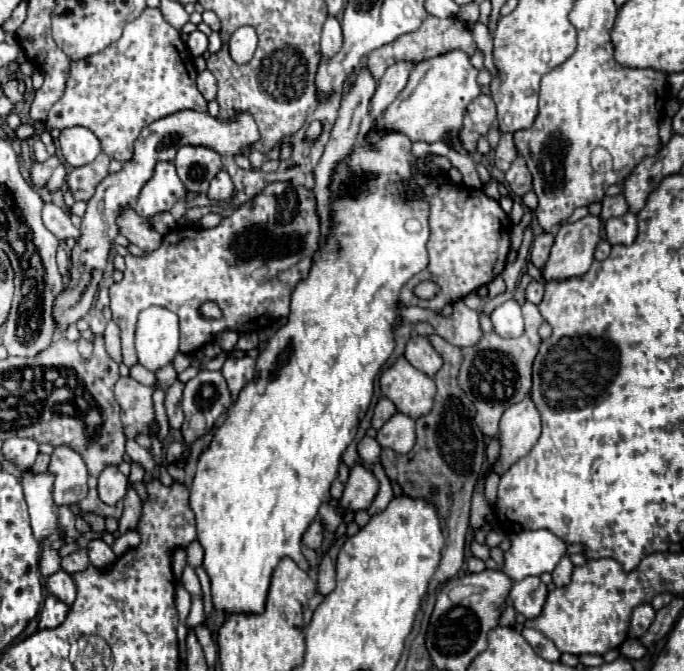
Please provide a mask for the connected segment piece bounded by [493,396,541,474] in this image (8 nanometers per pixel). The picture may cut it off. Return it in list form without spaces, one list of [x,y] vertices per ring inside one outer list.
[[[531,396],[525,400],[511,404],[499,424],[499,438],[501,438],[501,456],[499,462],[493,466],[497,474],[503,474],[511,464],[523,458],[541,434],[541,416],[537,406],[533,404]]]

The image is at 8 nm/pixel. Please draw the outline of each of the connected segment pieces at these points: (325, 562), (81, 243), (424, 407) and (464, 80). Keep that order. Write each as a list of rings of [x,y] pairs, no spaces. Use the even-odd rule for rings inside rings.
[[[325,554],[319,564],[319,580],[317,582],[319,582],[321,594],[329,594],[335,588],[335,564],[329,558],[329,554]]]
[[[181,110],[175,114],[169,114],[161,120],[155,120],[149,124],[149,128],[141,130],[141,136],[137,138],[133,160],[127,160],[119,172],[107,174],[95,188],[93,198],[87,202],[87,212],[81,222],[81,236],[77,238],[77,244],[71,248],[71,282],[61,294],[57,294],[57,300],[53,302],[53,320],[57,324],[57,332],[63,334],[71,324],[75,324],[79,318],[83,318],[89,308],[93,306],[93,298],[99,286],[99,280],[107,268],[109,252],[113,248],[115,238],[119,236],[117,228],[117,216],[121,214],[121,208],[131,206],[131,202],[137,200],[141,188],[147,184],[147,180],[153,176],[155,164],[159,160],[173,162],[179,146],[207,146],[213,148],[219,154],[235,156],[241,152],[241,148],[251,146],[259,138],[259,130],[255,120],[249,114],[237,114],[235,120],[221,122],[219,118],[211,118],[209,114],[193,112],[193,110]]]
[[[403,356],[381,374],[379,386],[383,396],[387,396],[399,412],[411,418],[425,416],[433,408],[433,398],[437,392],[433,378],[413,368]]]
[[[449,50],[441,56],[417,62],[405,90],[393,100],[393,104],[383,112],[375,126],[403,132],[413,142],[423,140],[427,144],[433,144],[443,140],[449,130],[457,132],[461,128],[463,110],[481,94],[481,86],[477,82],[479,72],[481,70],[471,64],[471,56],[463,50]]]

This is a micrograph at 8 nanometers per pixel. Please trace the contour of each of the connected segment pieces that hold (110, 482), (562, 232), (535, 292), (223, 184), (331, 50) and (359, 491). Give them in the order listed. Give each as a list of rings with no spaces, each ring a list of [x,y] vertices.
[[[107,466],[99,474],[99,498],[105,504],[119,504],[127,492],[127,478],[119,472],[117,466]]]
[[[587,214],[577,222],[561,224],[555,234],[555,244],[547,266],[543,268],[545,280],[571,278],[585,274],[593,264],[593,252],[601,240],[601,218]]]
[[[529,282],[529,286],[527,286],[527,290],[525,290],[525,296],[527,296],[527,300],[529,302],[533,302],[533,304],[539,304],[541,302],[541,298],[543,298],[543,284],[539,284],[539,282]]]
[[[221,170],[213,180],[211,180],[211,186],[209,186],[209,200],[213,202],[223,202],[223,200],[229,200],[233,194],[233,182],[227,174],[227,170]]]
[[[329,16],[323,26],[323,36],[321,36],[321,58],[329,60],[329,56],[335,56],[341,50],[341,44],[343,44],[341,24],[337,18]]]
[[[355,466],[351,468],[349,480],[345,484],[345,492],[339,500],[339,506],[343,508],[345,514],[367,510],[377,490],[379,490],[379,482],[373,476],[373,472],[367,470],[365,466]]]

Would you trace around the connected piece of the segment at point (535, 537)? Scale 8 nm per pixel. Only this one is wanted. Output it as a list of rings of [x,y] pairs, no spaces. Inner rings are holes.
[[[533,530],[533,532],[519,532],[511,534],[511,548],[505,552],[503,572],[511,580],[523,580],[527,576],[541,576],[543,572],[553,572],[561,558],[567,556],[567,542],[555,536],[549,530]]]

